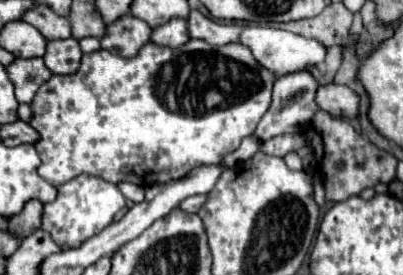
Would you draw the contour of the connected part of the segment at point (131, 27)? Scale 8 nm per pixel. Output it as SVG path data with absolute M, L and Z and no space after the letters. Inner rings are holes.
M125 16L125 20L117 20L117 24L105 26L105 36L101 36L101 48L119 56L135 56L137 50L149 42L151 28L135 18Z

